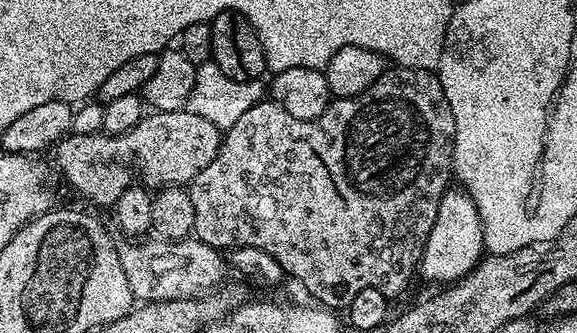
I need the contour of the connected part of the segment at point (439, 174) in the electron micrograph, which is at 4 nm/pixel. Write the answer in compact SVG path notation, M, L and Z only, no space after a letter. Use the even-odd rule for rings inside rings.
M390 67L370 88L360 92L358 96L346 96L334 99L327 110L319 118L304 120L291 118L283 106L273 103L272 99L262 99L261 103L251 106L235 126L224 133L221 148L211 158L211 162L188 185L191 206L195 206L195 226L193 232L196 239L207 246L218 250L234 248L258 248L267 250L279 266L283 266L286 277L298 280L318 305L330 310L345 310L362 290L379 290L379 294L396 298L418 271L421 255L427 246L427 234L431 234L431 226L435 226L435 218L439 214L439 202L451 184L453 176L453 139L455 138L455 114L451 114L451 106L447 102L447 94L443 94L441 79L436 71L428 72L418 68Z

